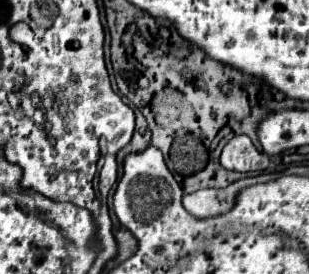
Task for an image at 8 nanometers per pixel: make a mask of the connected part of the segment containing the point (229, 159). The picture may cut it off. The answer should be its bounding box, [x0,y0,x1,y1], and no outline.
[221,135,269,171]

